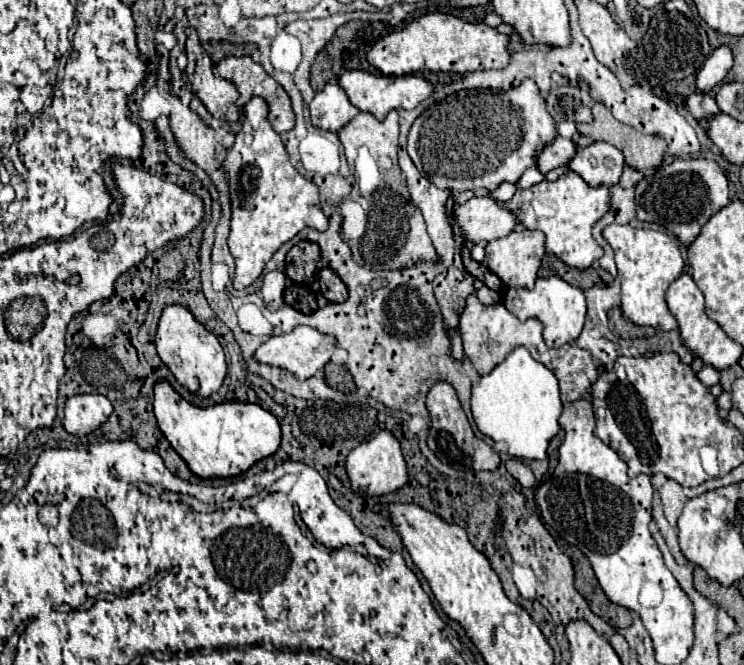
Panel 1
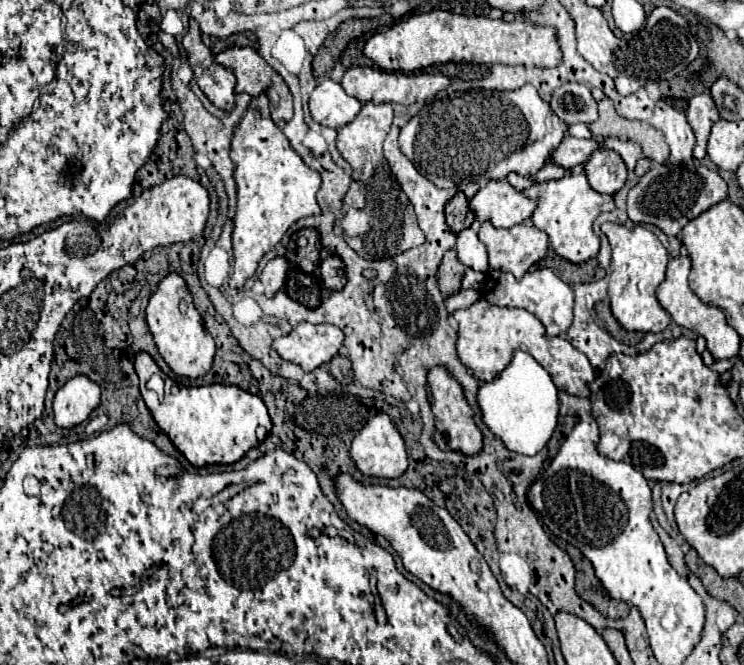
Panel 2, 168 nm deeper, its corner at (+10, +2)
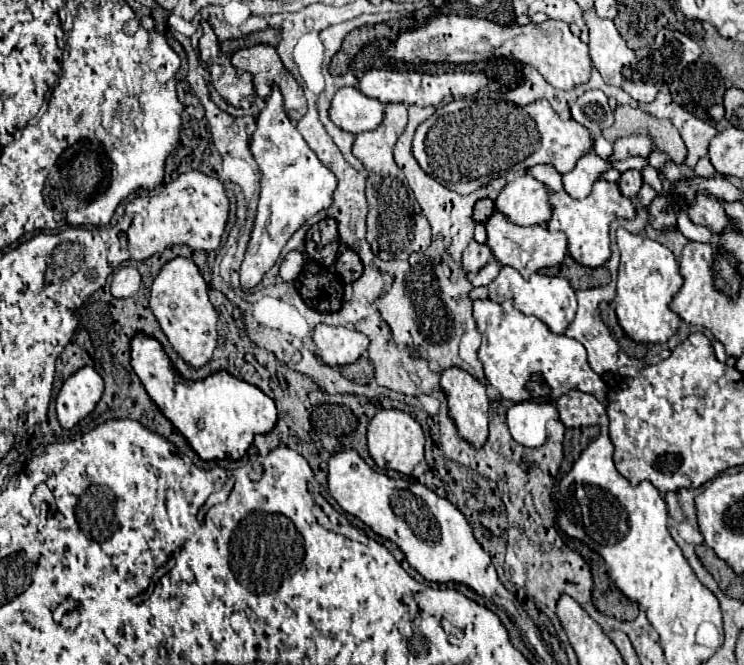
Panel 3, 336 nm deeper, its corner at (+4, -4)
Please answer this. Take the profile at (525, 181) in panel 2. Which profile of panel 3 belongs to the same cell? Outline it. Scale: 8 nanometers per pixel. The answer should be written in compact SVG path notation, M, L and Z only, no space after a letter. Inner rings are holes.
M547 164L533 166L527 174L533 176L535 180L539 180L541 184L545 184L549 192L559 192L559 190L563 188L563 184L561 184L561 174L559 174L557 170L553 170L551 166L547 166Z

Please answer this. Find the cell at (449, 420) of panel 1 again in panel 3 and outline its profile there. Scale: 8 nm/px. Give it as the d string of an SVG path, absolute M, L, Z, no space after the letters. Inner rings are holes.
M453 366L441 374L441 388L445 392L449 404L449 416L455 422L457 434L463 440L471 442L471 446L481 448L487 442L487 424L489 424L489 398L485 386L479 380L475 380L469 372Z

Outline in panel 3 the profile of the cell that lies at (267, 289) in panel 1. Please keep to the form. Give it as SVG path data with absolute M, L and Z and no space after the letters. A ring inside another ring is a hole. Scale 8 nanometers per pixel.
M289 252L279 266L279 278L283 282L293 282L297 278L297 274L301 272L303 262L305 262L305 258L301 252Z

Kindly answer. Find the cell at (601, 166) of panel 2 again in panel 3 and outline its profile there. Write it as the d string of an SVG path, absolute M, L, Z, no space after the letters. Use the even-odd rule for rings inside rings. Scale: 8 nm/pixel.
M627 170L619 178L619 190L627 198L633 198L639 192L641 184L643 184L643 178L641 178L641 172L639 170Z

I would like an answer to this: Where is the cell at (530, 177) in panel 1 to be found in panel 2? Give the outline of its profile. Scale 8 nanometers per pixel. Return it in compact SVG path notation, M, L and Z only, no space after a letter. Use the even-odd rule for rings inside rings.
M547 164L541 172L537 172L535 176L533 176L533 180L535 182L545 182L545 180L559 180L559 178L565 178L565 176L569 176L571 172L567 170L567 168L563 168L563 166L557 166L557 164Z

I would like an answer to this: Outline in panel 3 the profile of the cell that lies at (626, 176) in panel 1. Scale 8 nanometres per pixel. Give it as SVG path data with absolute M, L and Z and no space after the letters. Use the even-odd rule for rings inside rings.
M667 160L665 162L665 166L659 170L667 180L671 180L671 182L677 182L677 180L681 180L683 178L683 174L681 174L681 170L679 170L679 166L677 164L673 164L671 160Z

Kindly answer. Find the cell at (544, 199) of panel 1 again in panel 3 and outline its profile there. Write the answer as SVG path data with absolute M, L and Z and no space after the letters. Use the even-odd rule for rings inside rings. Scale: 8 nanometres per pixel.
M597 180L595 186L591 188L591 194L583 200L575 200L565 190L561 190L557 194L551 194L549 202L553 208L553 216L547 224L549 230L563 232L567 236L567 248L569 248L571 258L587 268L603 266L609 260L609 256L611 256L609 224L615 218L633 218L635 216L635 206L631 204L631 200L619 192L617 184L611 184L607 180Z

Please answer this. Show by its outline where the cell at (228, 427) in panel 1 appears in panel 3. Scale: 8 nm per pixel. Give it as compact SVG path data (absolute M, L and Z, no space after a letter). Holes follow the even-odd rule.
M137 334L131 340L131 366L143 382L149 398L183 434L203 462L223 458L241 460L253 444L253 438L257 434L269 434L277 424L275 402L257 386L237 380L227 372L211 374L201 382L187 382L179 378L161 344L145 334Z

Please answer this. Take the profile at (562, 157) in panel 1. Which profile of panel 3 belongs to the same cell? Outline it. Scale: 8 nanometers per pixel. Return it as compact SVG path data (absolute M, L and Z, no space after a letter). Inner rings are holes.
M627 136L627 138L617 138L613 144L613 154L607 158L607 162L617 164L621 160L627 160L629 156L649 156L653 150L653 144L647 136Z

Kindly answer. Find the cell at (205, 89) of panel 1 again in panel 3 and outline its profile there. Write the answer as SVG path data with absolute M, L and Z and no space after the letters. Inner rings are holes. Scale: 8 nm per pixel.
M201 22L203 36L199 38L199 56L207 66L215 90L235 108L249 108L253 100L253 76L249 72L237 72L231 66L229 58L221 54L215 32L207 22Z

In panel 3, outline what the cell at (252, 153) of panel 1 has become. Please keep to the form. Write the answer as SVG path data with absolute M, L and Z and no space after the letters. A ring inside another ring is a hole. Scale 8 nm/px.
M277 88L271 90L265 100L265 108L257 118L257 128L251 136L251 154L261 172L261 192L257 202L257 214L253 220L253 232L247 244L245 260L241 264L241 288L255 288L267 270L277 262L287 240L315 214L331 206L331 194L337 180L327 170L315 152L297 132L295 124L283 112L283 98Z

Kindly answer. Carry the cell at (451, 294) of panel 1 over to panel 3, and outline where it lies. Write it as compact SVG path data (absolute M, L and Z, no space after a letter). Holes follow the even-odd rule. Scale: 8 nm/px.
M475 240L463 252L463 270L465 274L477 274L491 260L491 250L487 244L477 244Z

